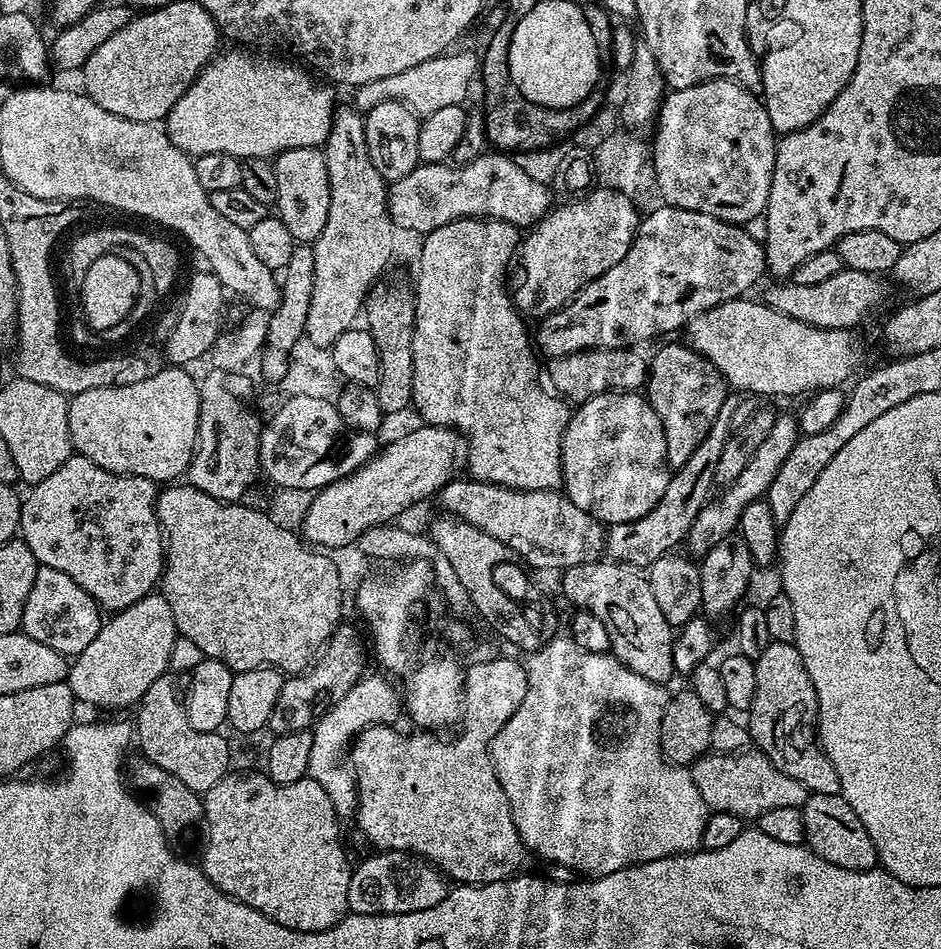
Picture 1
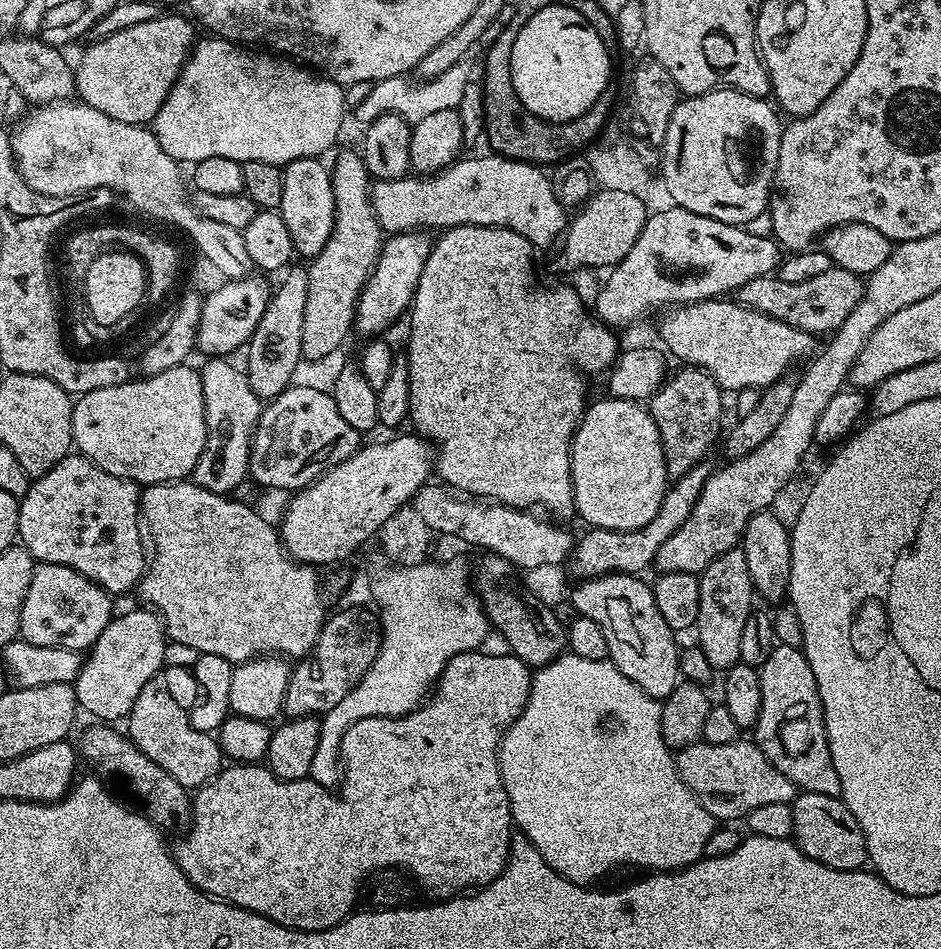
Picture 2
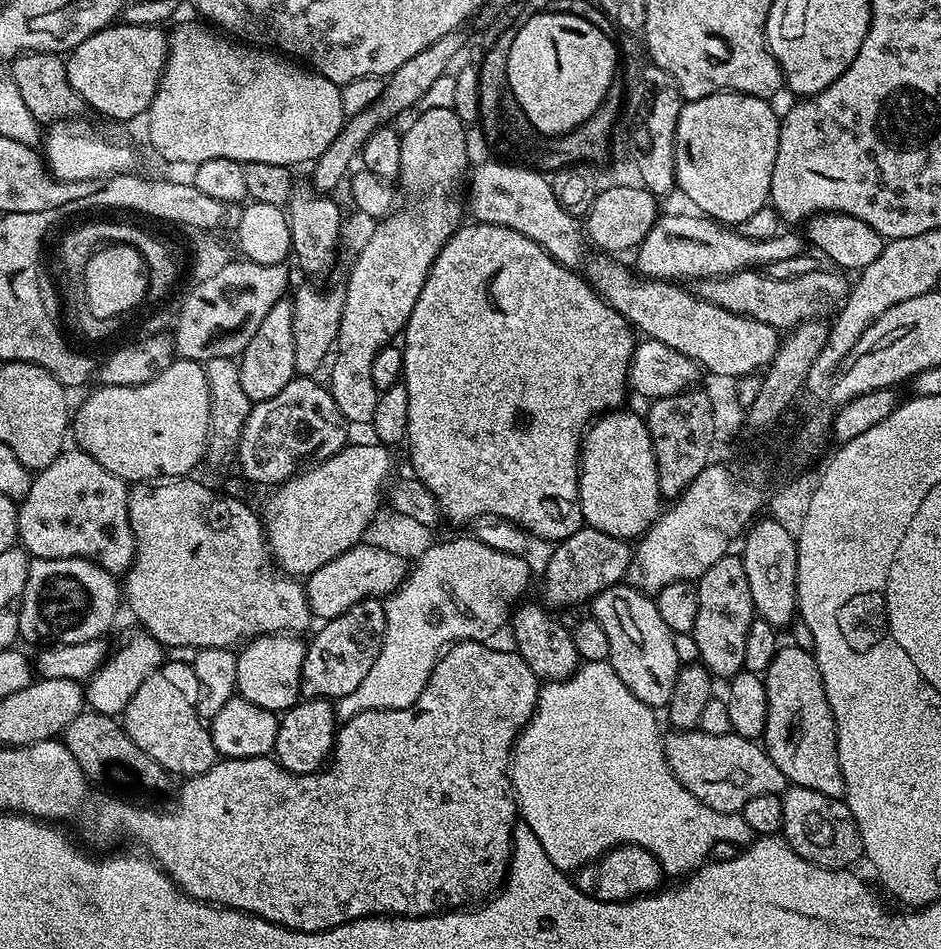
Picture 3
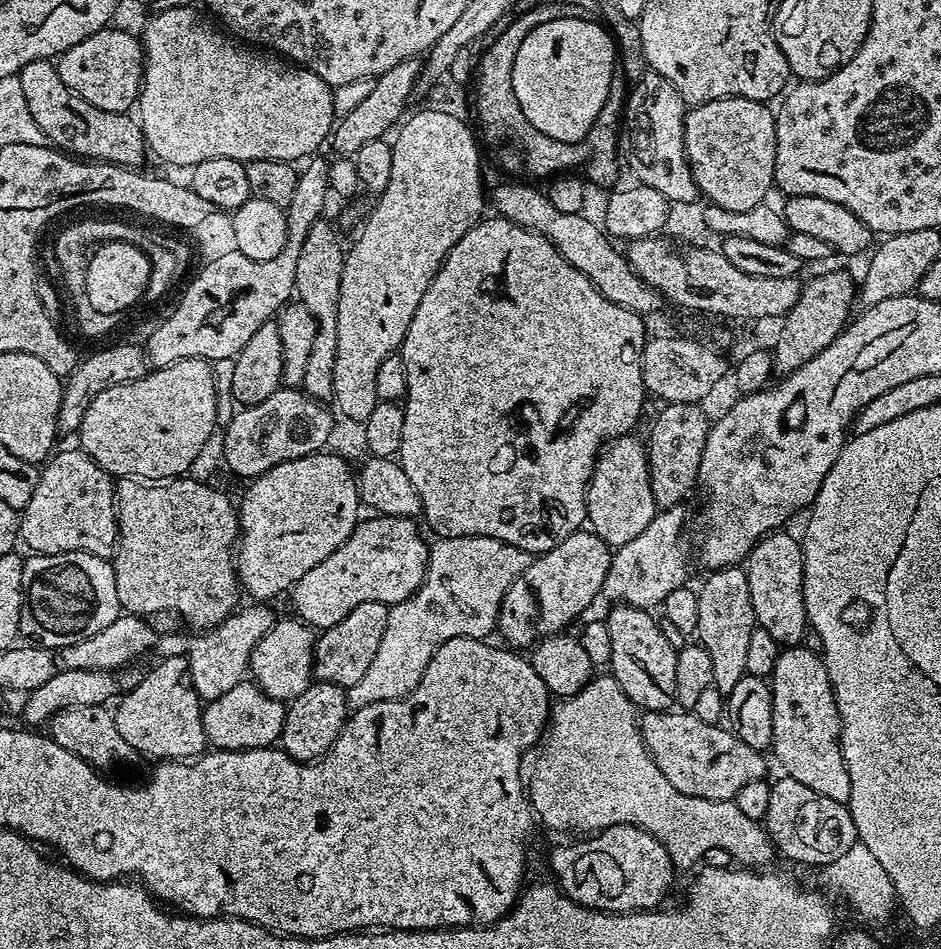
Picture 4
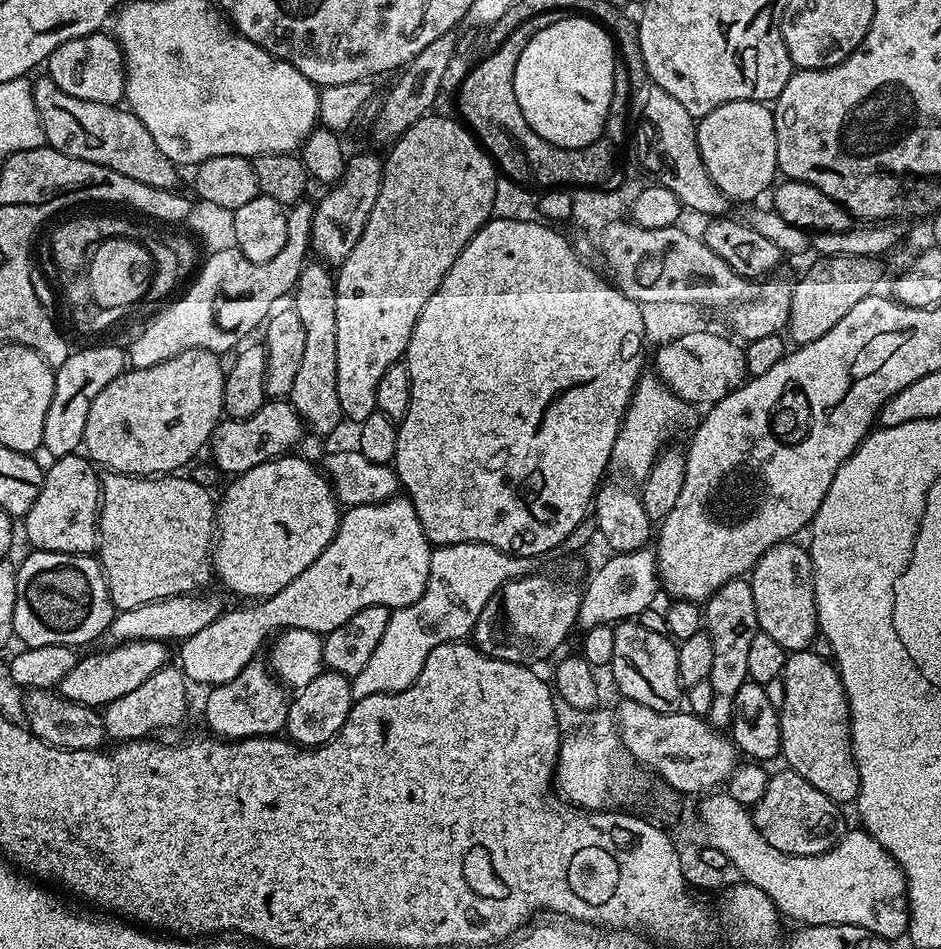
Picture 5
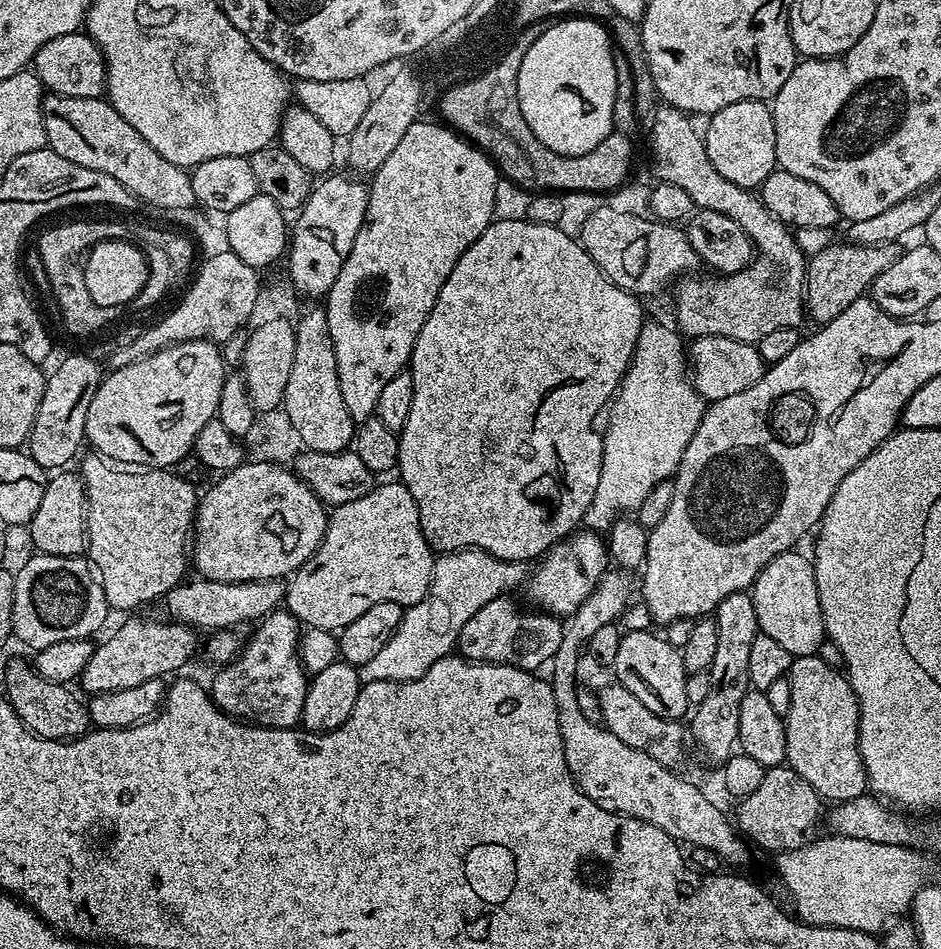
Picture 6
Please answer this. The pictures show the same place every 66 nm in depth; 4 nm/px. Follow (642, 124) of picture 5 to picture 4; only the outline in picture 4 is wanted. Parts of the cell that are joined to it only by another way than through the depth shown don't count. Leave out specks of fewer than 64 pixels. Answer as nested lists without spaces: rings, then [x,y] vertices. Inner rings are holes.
[[[648,70],[640,81],[631,85],[624,102],[622,124],[632,127],[633,157],[636,161],[630,169],[641,184],[658,190],[671,203],[697,202],[700,188],[692,173],[684,141],[686,105],[682,94],[662,78],[662,74]]]

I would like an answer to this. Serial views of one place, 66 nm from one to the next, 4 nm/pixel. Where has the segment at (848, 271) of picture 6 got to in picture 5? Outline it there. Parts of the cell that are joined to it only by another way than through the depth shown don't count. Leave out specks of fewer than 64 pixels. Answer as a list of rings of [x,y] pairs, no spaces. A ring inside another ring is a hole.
[[[822,256],[813,261],[801,274],[800,281],[792,284],[786,336],[796,346],[810,344],[824,334],[830,334],[855,304],[877,291],[876,283],[884,276],[884,268],[880,265],[883,263],[871,256]]]

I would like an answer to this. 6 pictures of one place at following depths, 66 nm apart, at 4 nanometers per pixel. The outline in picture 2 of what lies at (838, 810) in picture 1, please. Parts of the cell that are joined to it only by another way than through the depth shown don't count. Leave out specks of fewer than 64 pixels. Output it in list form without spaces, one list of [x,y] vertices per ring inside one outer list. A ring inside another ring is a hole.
[[[801,791],[791,806],[794,814],[791,839],[805,854],[814,858],[814,862],[822,862],[822,866],[847,872],[861,871],[869,863],[862,826],[858,826],[858,818],[850,814],[850,810],[839,796]]]

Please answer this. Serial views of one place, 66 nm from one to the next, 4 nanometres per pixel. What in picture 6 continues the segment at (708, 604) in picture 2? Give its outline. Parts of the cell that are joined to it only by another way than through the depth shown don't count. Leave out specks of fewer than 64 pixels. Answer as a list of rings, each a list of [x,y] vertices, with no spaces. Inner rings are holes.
[[[747,591],[735,592],[722,598],[714,613],[714,619],[718,626],[718,650],[714,653],[714,662],[710,669],[712,689],[702,703],[695,705],[691,713],[690,736],[691,739],[692,736],[696,739],[697,746],[716,763],[716,766],[720,766],[738,748],[738,713],[742,707],[742,698],[746,698],[750,690],[750,646],[760,627],[754,614],[754,602]]]

